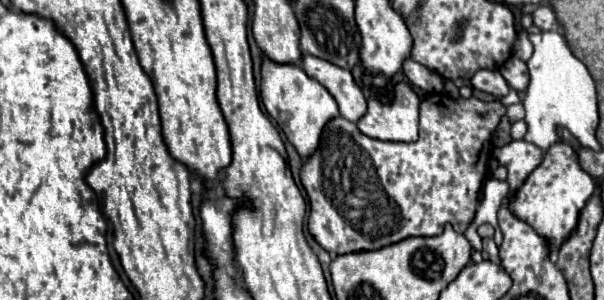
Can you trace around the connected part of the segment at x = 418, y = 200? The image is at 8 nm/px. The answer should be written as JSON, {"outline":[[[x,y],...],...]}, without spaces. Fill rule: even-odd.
{"outline":[[[430,94],[420,104],[420,136],[408,144],[368,138],[354,122],[342,116],[332,118],[324,126],[320,146],[300,168],[300,180],[310,200],[310,234],[324,250],[348,254],[384,248],[410,236],[438,236],[444,224],[452,224],[456,232],[464,232],[476,214],[488,152],[502,114],[506,114],[506,106],[500,100],[482,102],[474,96],[450,98],[446,94]]]}

